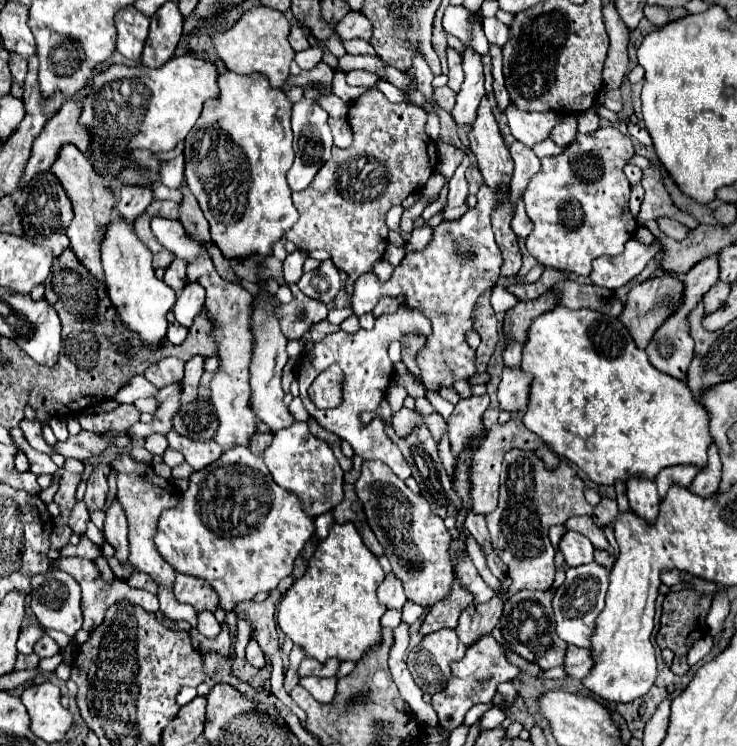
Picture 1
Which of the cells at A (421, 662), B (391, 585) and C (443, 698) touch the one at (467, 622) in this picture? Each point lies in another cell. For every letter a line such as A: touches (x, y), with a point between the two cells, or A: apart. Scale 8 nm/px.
A: touches (459, 639)
B: apart
C: touches (478, 639)

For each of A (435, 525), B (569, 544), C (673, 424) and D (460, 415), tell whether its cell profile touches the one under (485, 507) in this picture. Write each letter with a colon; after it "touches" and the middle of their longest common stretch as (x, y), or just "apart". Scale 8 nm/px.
A: apart
B: apart
C: touches (531, 431)
D: touches (480, 442)

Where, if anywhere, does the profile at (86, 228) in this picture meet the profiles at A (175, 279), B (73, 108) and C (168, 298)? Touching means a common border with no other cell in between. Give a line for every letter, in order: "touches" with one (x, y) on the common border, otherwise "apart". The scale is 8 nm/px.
A: apart
B: touches (60, 150)
C: touches (100, 249)

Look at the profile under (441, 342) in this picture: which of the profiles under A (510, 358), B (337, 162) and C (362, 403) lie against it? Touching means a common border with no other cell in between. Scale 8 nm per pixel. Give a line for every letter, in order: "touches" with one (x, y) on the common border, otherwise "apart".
A: apart
B: touches (356, 280)
C: touches (422, 315)

